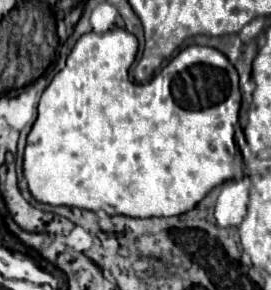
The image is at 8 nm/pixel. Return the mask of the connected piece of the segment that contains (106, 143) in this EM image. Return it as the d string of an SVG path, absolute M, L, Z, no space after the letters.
M115 28L105 34L83 34L75 48L71 50L67 58L67 66L55 74L51 84L45 88L41 102L39 102L39 116L27 136L27 146L25 146L25 162L23 162L23 172L25 180L29 184L29 190L35 200L51 204L51 206L73 206L73 208L83 208L83 210L105 210L109 216L113 214L123 214L123 216L137 216L137 218L151 218L151 216L177 216L187 210L191 210L211 188L227 182L227 180L239 180L243 176L242 168L233 168L235 158L240 153L233 139L235 126L238 124L239 111L241 106L241 90L239 90L239 76L235 66L227 60L227 56L215 48L209 46L187 46L183 48L173 60L166 64L155 78L147 84L131 82L129 80L129 66L133 64L137 54L137 38L127 32L125 28Z

